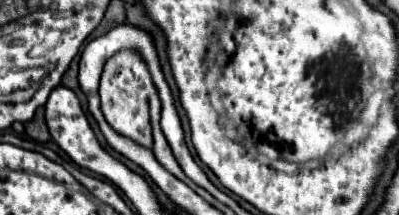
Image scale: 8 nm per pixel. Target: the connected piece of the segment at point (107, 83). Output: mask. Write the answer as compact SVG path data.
M121 51L119 55L115 55L115 59L107 61L107 67L103 71L103 79L101 79L101 111L105 115L105 121L123 137L135 141L137 145L153 151L155 159L167 169L171 171L171 175L175 175L177 179L181 179L183 183L187 183L191 187L191 179L187 179L187 175L183 175L179 163L175 163L175 157L171 155L171 149L167 147L167 141L163 139L161 129L155 129L149 117L149 99L145 97L147 91L151 89L151 75L147 71L147 65L143 63L143 59L139 59L139 55L133 55L133 51Z

